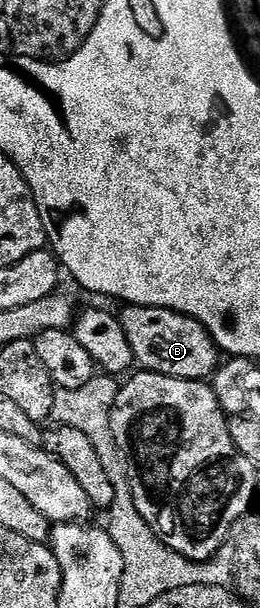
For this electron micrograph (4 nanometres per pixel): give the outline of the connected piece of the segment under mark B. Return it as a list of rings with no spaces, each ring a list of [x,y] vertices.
[[[128,306],[123,310],[125,312],[119,313],[118,319],[122,330],[126,330],[126,338],[130,338],[130,348],[134,350],[136,364],[143,371],[154,372],[157,376],[201,382],[217,375],[222,353],[211,334],[194,318],[169,308]]]

